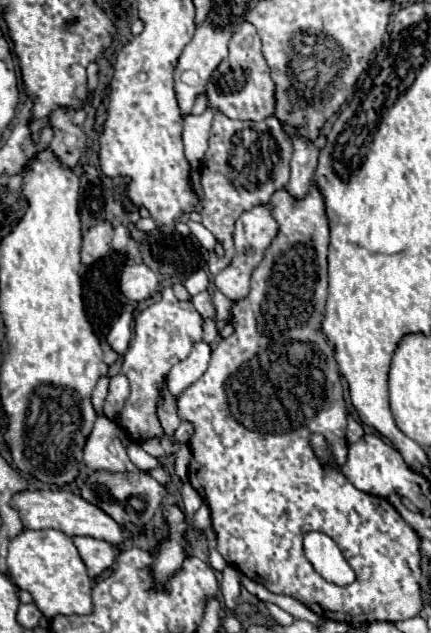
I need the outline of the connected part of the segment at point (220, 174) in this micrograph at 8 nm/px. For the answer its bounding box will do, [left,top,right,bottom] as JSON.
[200,111,292,273]

